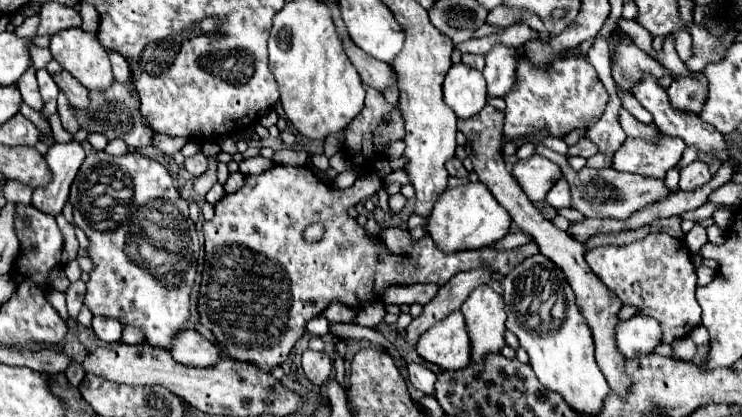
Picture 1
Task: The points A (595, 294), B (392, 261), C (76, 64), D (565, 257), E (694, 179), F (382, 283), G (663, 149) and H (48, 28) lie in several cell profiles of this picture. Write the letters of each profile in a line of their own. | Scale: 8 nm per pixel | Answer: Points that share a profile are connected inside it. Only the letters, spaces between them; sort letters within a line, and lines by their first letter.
A D
B F
C
E
G
H

